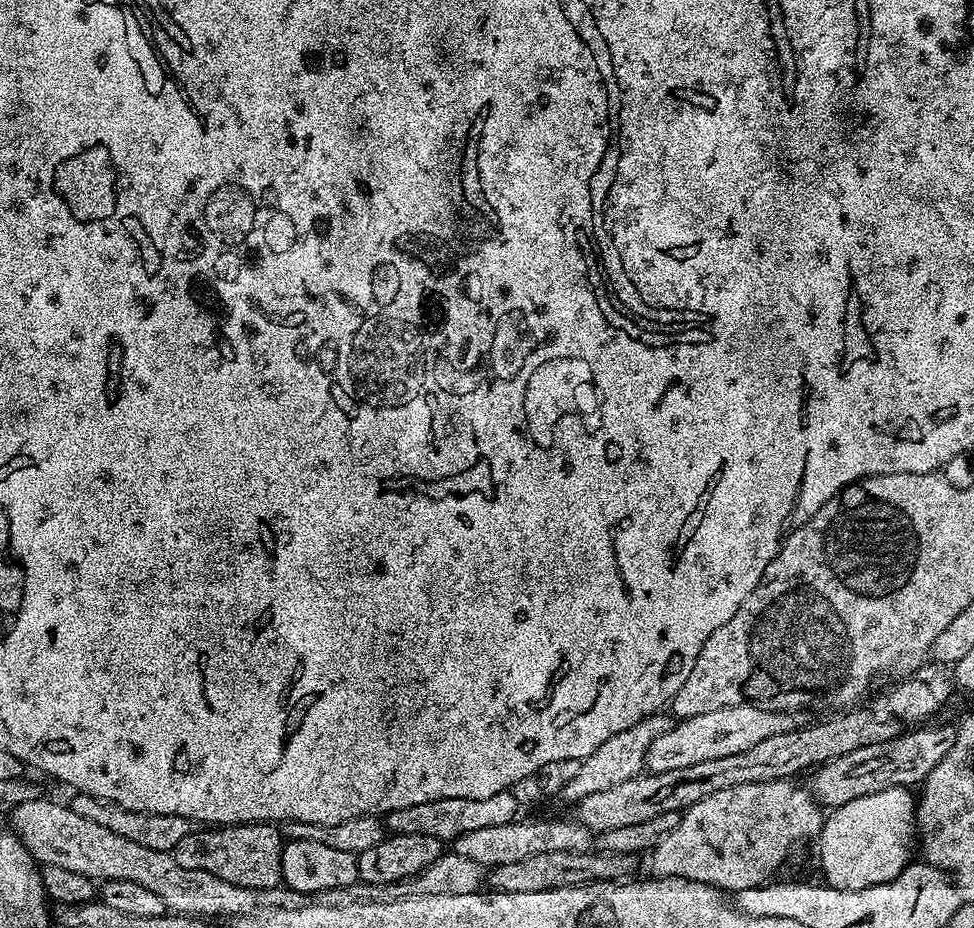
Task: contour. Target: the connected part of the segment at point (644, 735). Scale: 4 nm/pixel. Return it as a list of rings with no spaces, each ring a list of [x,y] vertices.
[[[653,714],[644,720],[639,720],[630,730],[622,730],[622,734],[614,734],[614,738],[606,738],[594,754],[579,761],[575,765],[576,773],[565,779],[562,796],[569,800],[572,806],[580,803],[582,798],[590,798],[590,794],[598,794],[602,790],[610,790],[610,786],[618,786],[621,782],[634,780],[645,771],[648,762],[648,751],[654,746],[656,738],[662,738],[673,728],[674,720],[671,715]]]

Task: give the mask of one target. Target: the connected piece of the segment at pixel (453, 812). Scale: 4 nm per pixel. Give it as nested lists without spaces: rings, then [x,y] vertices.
[[[515,791],[490,794],[490,798],[442,798],[430,802],[418,802],[418,806],[402,806],[402,810],[394,810],[383,817],[382,823],[393,836],[402,834],[430,834],[430,838],[438,838],[442,842],[453,842],[472,830],[489,829],[494,826],[506,826],[517,819],[520,804],[516,801]]]

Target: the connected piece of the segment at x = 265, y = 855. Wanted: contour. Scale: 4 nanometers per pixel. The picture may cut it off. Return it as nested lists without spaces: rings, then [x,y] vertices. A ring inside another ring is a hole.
[[[275,823],[230,824],[204,826],[193,830],[173,848],[172,857],[182,870],[202,870],[242,888],[274,888],[281,883],[281,856],[285,841]],[[201,831],[201,832],[200,832]]]

